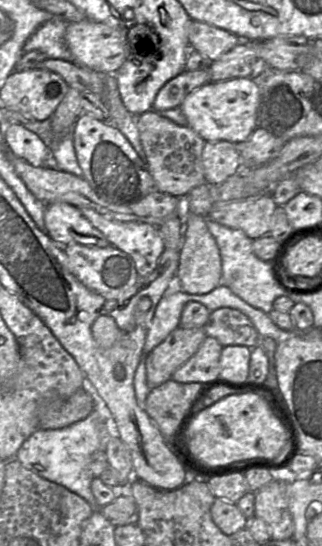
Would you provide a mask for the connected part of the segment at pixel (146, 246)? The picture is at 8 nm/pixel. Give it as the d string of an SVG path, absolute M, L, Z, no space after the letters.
M90 207L78 208L111 245L133 259L138 278L146 277L154 271L165 250L159 226L143 222L119 222Z

